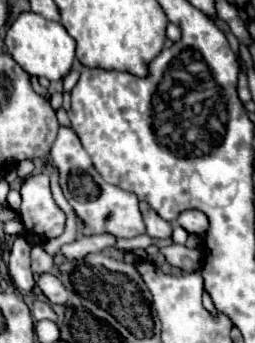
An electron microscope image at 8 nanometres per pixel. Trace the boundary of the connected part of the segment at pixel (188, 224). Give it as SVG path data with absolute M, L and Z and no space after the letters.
M186 210L178 216L178 226L182 226L186 232L190 234L206 234L206 228L208 228L208 218L204 212L198 212L198 210Z

